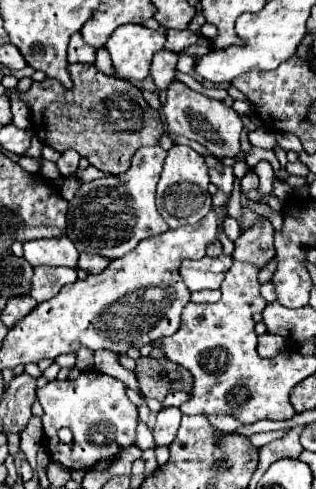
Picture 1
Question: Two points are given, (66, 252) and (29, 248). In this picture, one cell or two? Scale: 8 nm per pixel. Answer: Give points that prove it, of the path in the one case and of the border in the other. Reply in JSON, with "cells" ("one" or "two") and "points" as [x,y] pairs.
{"cells":"one","points":[[47,256]]}

